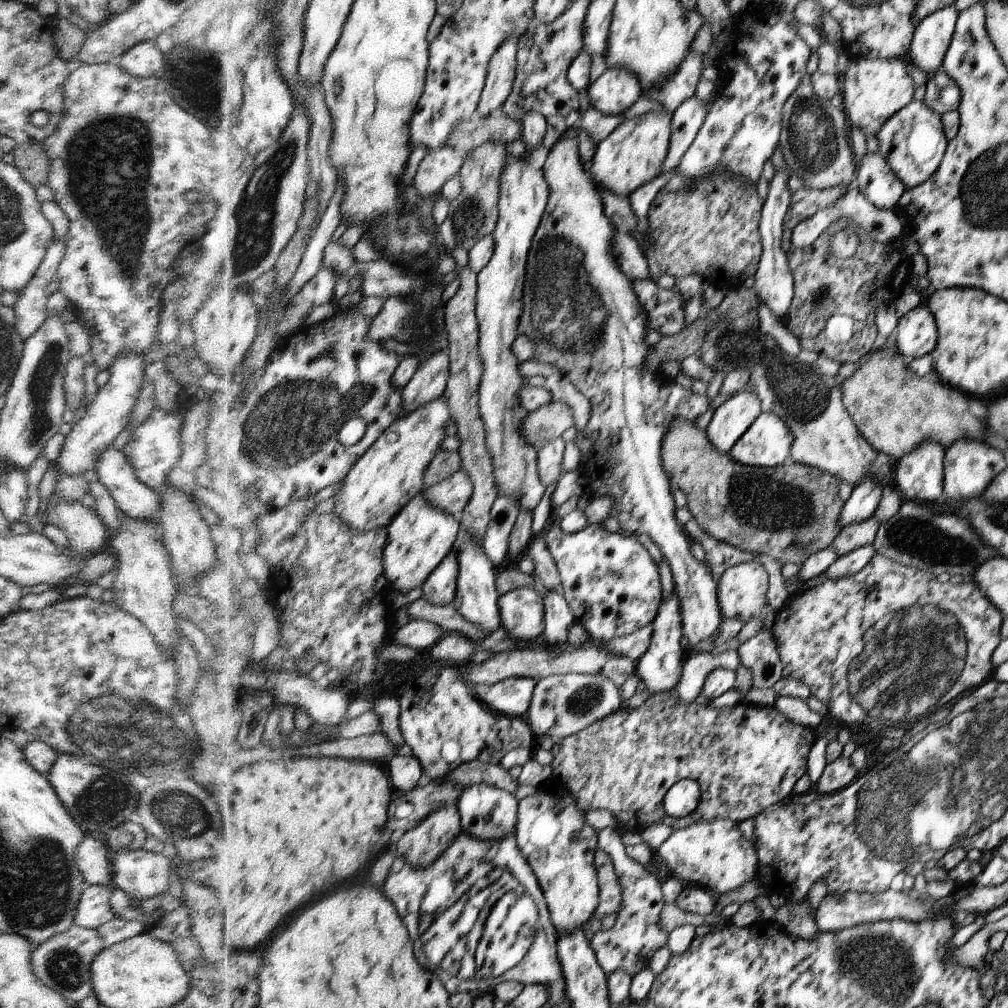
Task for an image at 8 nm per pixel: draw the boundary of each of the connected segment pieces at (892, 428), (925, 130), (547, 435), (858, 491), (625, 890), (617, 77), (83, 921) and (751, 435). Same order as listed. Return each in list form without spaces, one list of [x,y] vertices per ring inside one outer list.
[[[892,348],[871,350],[856,372],[839,385],[843,405],[863,437],[892,462],[926,441],[940,443],[944,448],[956,439],[982,441],[984,422],[968,410],[968,400],[944,382],[932,384],[918,378],[907,364],[908,360]]]
[[[912,100],[896,115],[892,115],[877,134],[877,140],[879,153],[888,160],[907,189],[928,180],[937,171],[947,150],[941,115],[924,100]]]
[[[552,400],[550,404],[526,415],[521,433],[532,447],[539,450],[574,425],[572,409],[566,403]]]
[[[873,477],[864,479],[845,502],[840,514],[840,530],[848,525],[858,524],[874,517],[880,498],[888,492],[888,487],[881,481],[874,481]]]
[[[606,827],[598,831],[597,842],[597,848],[609,853],[613,859],[613,865],[616,869],[622,888],[622,908],[620,908],[620,911],[617,912],[616,922],[612,928],[607,930],[600,929],[591,938],[591,947],[593,948],[593,952],[596,954],[597,960],[606,974],[614,972],[614,970],[624,969],[630,976],[632,976],[640,969],[648,967],[654,953],[663,944],[667,944],[669,933],[664,932],[658,924],[660,910],[662,910],[662,907],[665,905],[661,882],[656,879],[656,877],[654,877],[654,875],[652,875],[645,866],[638,864],[638,862],[632,860],[626,854],[621,835],[618,834],[616,829]]]
[[[624,66],[608,67],[586,89],[590,106],[607,115],[622,115],[643,94],[637,74]]]
[[[112,885],[86,886],[75,910],[74,924],[95,929],[114,917],[109,905],[109,896],[112,894],[113,888]]]
[[[762,413],[736,441],[729,455],[753,467],[778,468],[789,462],[794,436],[776,413]]]

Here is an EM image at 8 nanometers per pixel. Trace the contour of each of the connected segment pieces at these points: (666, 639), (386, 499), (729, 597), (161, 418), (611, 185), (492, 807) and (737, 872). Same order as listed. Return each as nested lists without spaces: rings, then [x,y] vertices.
[[[675,592],[668,598],[665,603],[661,604],[658,616],[653,620],[652,636],[648,650],[637,660],[635,674],[640,680],[640,689],[648,689],[650,692],[656,693],[672,693],[676,686],[680,673],[682,672],[686,651],[680,646],[683,630],[681,625],[680,603]]]
[[[444,396],[398,419],[341,482],[334,497],[337,502],[335,513],[347,525],[364,532],[389,527],[402,510],[426,489],[426,471],[448,436],[446,426],[452,418],[448,402]]]
[[[760,562],[740,563],[726,570],[717,583],[717,596],[723,618],[731,619],[736,617],[744,624],[753,618],[765,618],[765,626],[771,629],[774,622],[771,620],[773,610],[766,600],[768,583],[769,576],[767,570]]]
[[[158,406],[143,425],[134,429],[130,441],[125,446],[126,460],[134,467],[137,479],[152,490],[160,491],[161,486],[167,480],[169,472],[181,459],[180,423],[179,412],[165,413]]]
[[[647,113],[626,119],[615,131],[597,144],[589,163],[596,184],[619,197],[627,197],[640,186],[663,172],[666,155],[672,142],[672,114]]]
[[[481,783],[466,788],[458,807],[466,833],[481,841],[499,841],[515,832],[517,815],[520,813],[520,799],[508,790]]]
[[[724,818],[675,829],[654,852],[664,860],[672,876],[684,885],[695,885],[718,896],[756,879],[760,869],[754,846],[742,836],[736,821]]]

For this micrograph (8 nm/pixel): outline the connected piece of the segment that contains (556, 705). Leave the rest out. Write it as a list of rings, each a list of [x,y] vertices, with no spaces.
[[[590,673],[550,675],[537,681],[526,720],[537,741],[548,736],[556,742],[618,711],[622,702],[620,695],[620,688],[608,677]]]

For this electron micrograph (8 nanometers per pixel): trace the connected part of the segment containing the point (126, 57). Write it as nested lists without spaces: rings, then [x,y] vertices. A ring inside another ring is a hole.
[[[154,41],[141,42],[122,55],[120,67],[135,77],[155,77],[164,68],[164,58]]]

